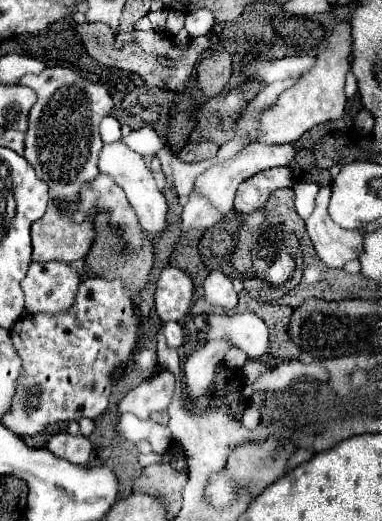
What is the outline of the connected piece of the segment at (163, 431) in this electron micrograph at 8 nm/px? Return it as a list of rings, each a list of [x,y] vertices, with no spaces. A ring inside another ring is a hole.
[[[126,413],[120,417],[120,425],[118,431],[122,433],[124,439],[138,443],[138,441],[146,441],[152,445],[152,451],[156,453],[164,453],[170,447],[172,435],[170,429],[166,425],[160,425],[152,419],[138,419],[132,413]]]

